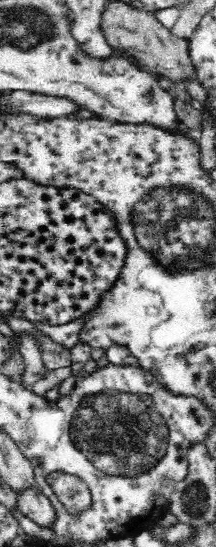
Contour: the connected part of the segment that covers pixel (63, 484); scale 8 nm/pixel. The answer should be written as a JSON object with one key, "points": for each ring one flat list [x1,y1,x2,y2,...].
{"points":[[63,471,51,473,48,482,67,509,75,514,91,503,90,489,79,477]]}

